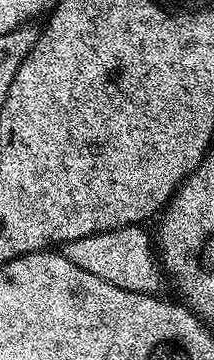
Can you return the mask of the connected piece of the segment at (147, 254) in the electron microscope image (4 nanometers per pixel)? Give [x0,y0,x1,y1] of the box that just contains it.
[59,225,163,295]

